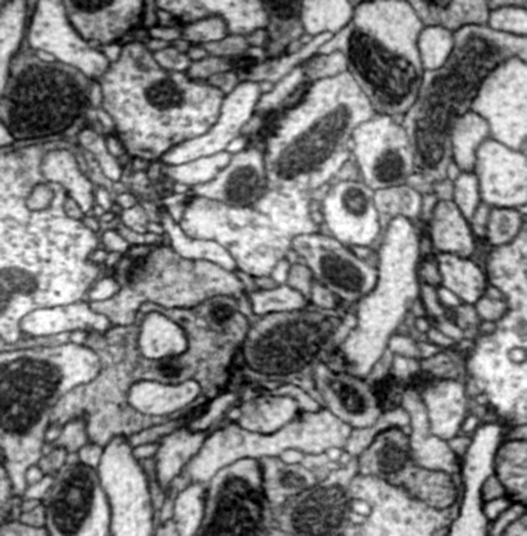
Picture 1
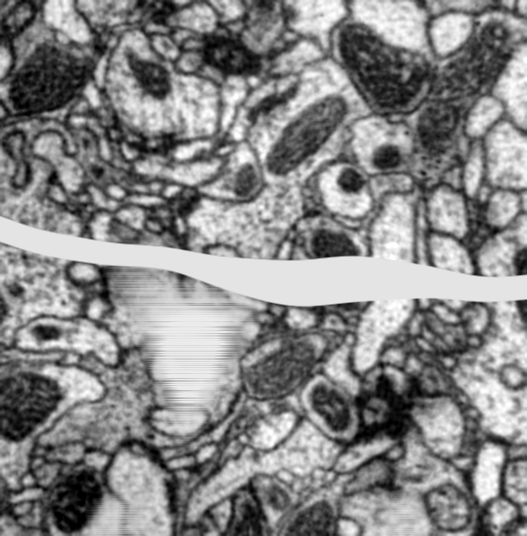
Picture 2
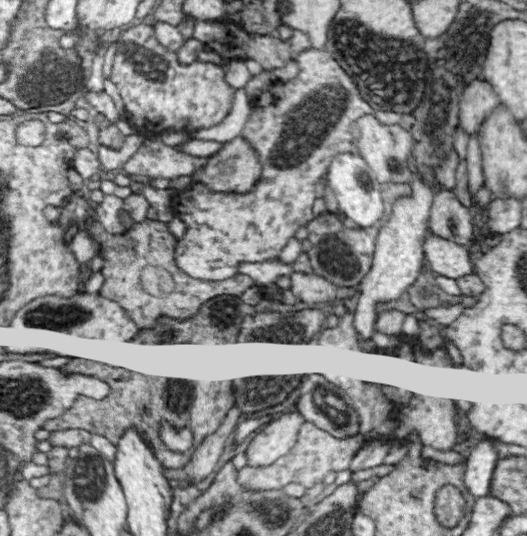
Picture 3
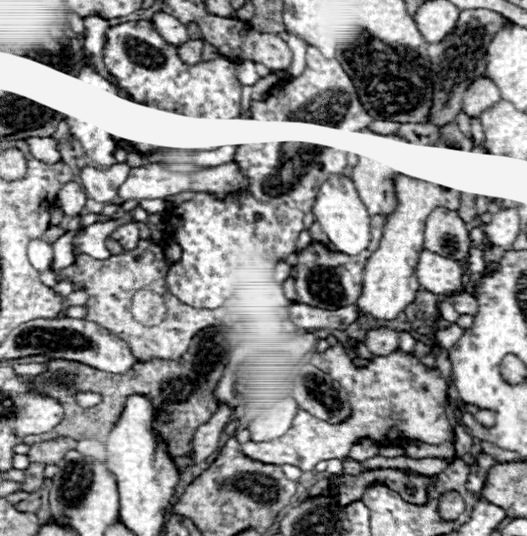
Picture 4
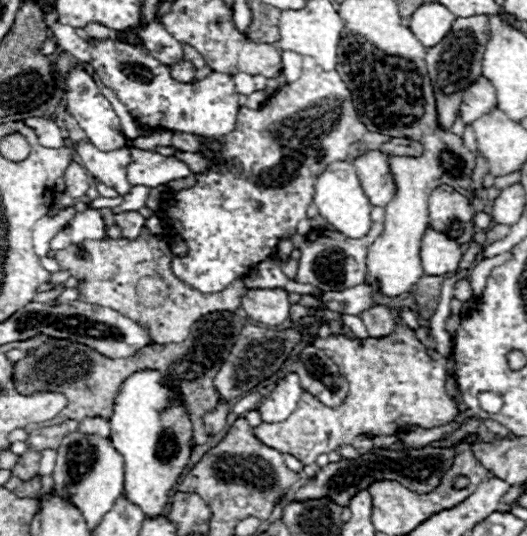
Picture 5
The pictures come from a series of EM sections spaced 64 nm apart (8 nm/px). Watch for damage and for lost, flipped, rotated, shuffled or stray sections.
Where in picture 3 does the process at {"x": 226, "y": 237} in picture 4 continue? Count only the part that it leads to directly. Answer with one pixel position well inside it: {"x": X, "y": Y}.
{"x": 305, "y": 121}

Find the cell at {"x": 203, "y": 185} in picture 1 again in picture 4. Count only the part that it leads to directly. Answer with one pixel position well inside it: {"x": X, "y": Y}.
{"x": 222, "y": 179}

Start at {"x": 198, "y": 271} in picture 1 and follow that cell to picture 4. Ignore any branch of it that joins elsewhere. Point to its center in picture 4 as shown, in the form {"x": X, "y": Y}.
{"x": 111, "y": 284}

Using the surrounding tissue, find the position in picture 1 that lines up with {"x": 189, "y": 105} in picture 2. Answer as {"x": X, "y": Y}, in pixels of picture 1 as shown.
{"x": 193, "y": 110}

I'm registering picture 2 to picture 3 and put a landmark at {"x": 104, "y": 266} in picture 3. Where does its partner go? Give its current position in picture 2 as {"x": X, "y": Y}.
{"x": 99, "y": 293}

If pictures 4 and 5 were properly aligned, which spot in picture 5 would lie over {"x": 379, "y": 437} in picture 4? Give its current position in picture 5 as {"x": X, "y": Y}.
{"x": 382, "y": 424}

